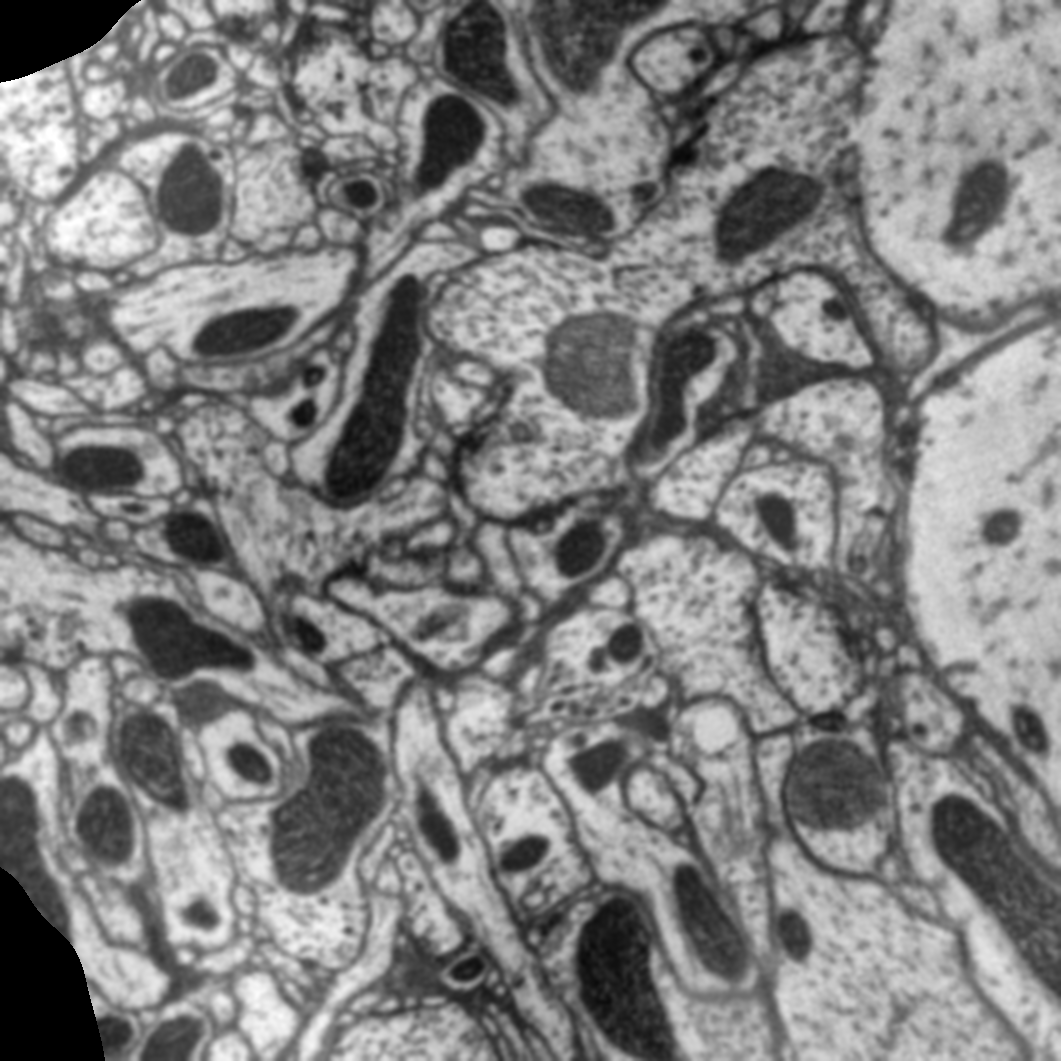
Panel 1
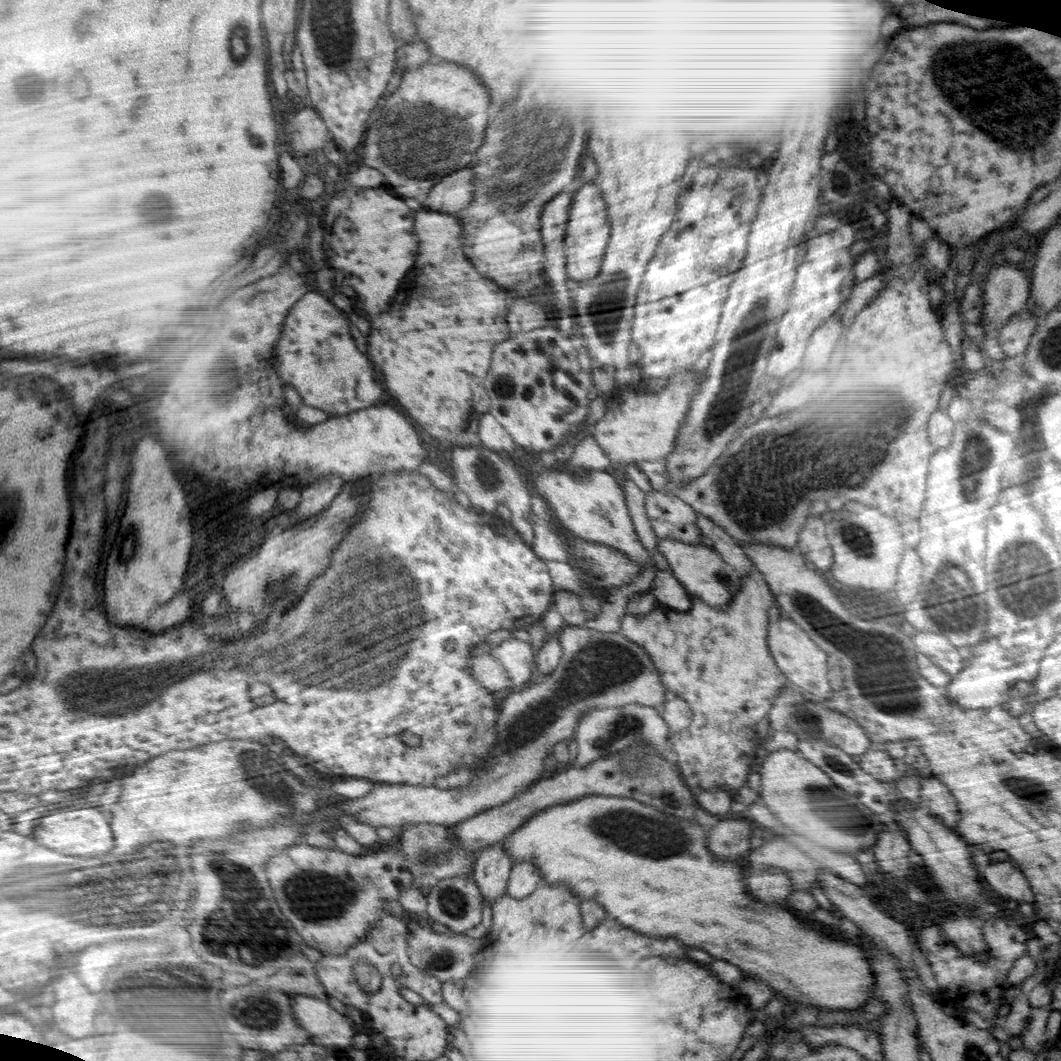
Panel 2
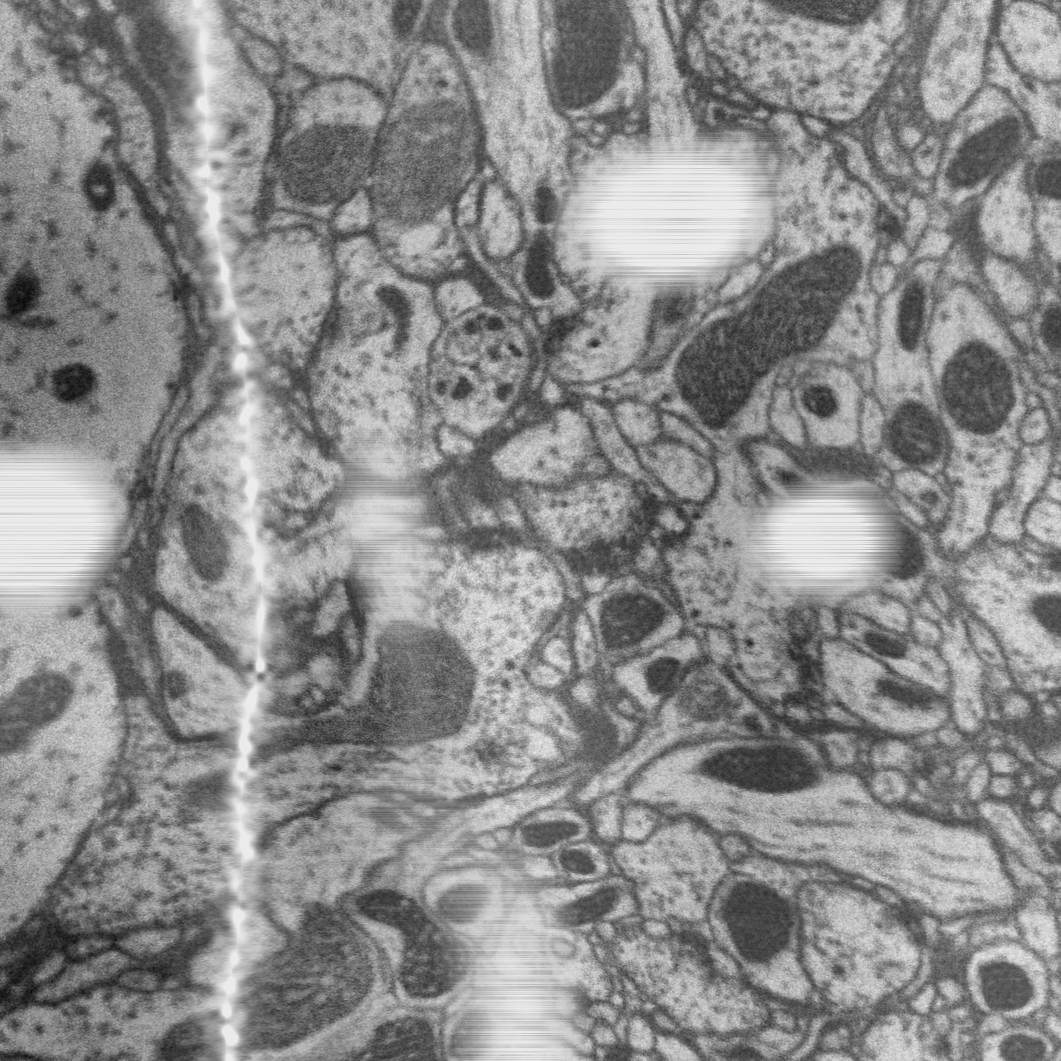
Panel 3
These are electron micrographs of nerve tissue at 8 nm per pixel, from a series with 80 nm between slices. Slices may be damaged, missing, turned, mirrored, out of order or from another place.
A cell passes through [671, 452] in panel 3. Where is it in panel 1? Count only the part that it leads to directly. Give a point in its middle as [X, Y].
[321, 629]

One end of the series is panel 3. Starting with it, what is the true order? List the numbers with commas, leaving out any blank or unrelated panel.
3, 2, 1

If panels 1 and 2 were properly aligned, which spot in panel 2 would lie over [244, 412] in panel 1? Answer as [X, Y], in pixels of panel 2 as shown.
[681, 765]

